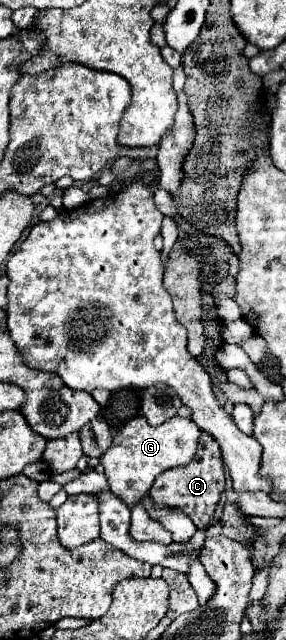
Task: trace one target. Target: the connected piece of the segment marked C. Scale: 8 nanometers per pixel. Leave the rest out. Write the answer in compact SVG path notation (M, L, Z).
M202 433L194 459L184 467L174 467L174 469L168 469L166 473L160 473L148 497L152 497L156 507L178 509L184 515L188 515L198 529L206 529L212 525L214 511L222 491L224 491L224 467L222 467L220 447L208 433Z

